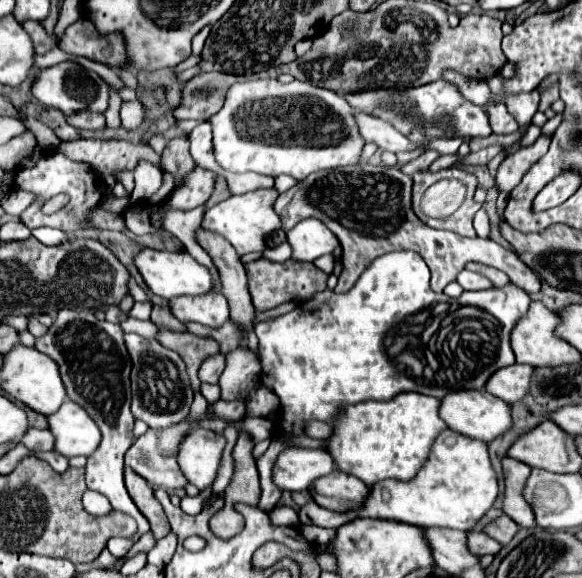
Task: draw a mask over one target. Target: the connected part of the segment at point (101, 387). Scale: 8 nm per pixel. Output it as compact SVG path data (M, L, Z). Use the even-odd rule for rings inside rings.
M61 311L57 321L51 325L49 333L37 339L37 351L49 355L61 369L61 377L67 389L69 399L77 401L87 409L87 413L99 425L103 439L99 449L87 459L87 487L103 493L111 505L137 521L137 535L133 539L113 537L107 543L107 549L113 557L121 559L129 553L131 545L149 531L149 521L135 507L123 483L123 457L127 449L133 445L133 413L131 413L131 359L123 341L123 329L117 323L97 321L93 313L87 311Z

